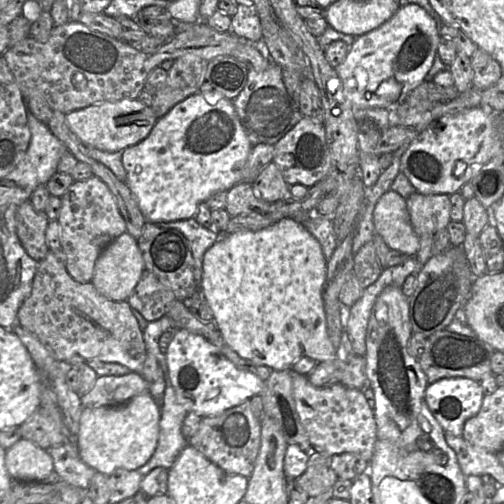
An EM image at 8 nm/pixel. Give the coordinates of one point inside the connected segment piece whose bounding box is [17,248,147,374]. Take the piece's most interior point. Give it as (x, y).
(70, 318)

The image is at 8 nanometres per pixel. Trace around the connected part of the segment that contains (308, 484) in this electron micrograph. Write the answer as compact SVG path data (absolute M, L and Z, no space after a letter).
M312 451L309 454L307 469L296 479L295 486L298 491L315 498L323 493L331 493L337 479L332 467L332 456Z

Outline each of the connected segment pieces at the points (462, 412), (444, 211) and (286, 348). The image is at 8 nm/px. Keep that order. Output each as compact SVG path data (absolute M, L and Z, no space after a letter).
M453 377L429 384L425 401L445 433L460 437L466 421L479 412L484 396L478 381Z
M416 191L406 199L406 204L411 225L419 238L434 236L451 221L447 194L424 195Z
M282 218L269 227L256 231L237 231L233 234L223 234L204 254L203 274L199 290L209 302L213 313L214 322L220 330L225 342L240 357L253 363L262 364L272 370L291 369L293 363L301 357L310 357L316 362L336 360L337 353L328 336L326 314L324 311L323 290L326 283L327 260L323 254L319 241L294 218Z

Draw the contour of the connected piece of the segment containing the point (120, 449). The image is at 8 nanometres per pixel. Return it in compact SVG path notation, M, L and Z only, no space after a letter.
M145 392L123 405L83 408L75 445L85 464L109 476L120 468L137 470L145 465L156 450L159 431L160 407L151 393Z

